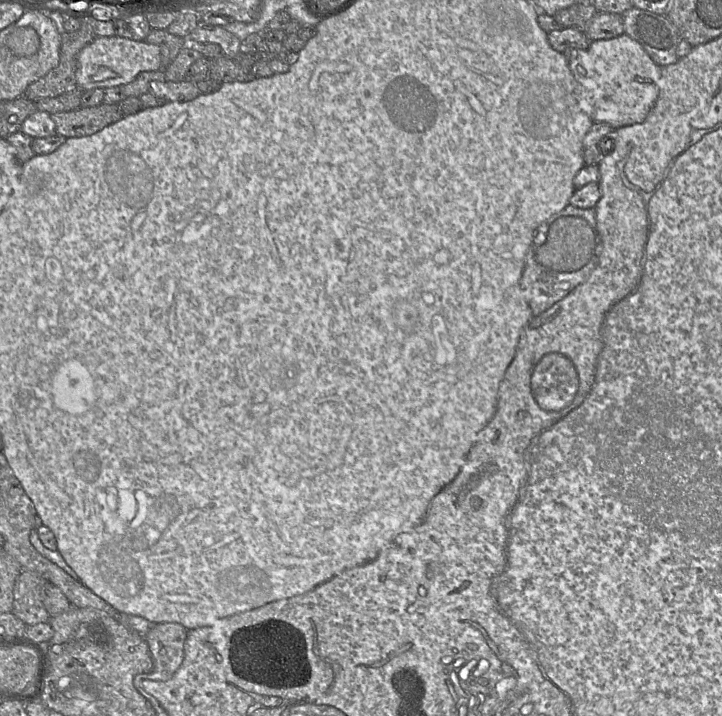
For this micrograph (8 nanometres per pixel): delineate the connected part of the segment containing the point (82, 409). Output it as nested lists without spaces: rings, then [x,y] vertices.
[[[80,361],[63,362],[52,377],[51,398],[53,404],[66,413],[86,413],[94,407],[97,400],[93,375]]]

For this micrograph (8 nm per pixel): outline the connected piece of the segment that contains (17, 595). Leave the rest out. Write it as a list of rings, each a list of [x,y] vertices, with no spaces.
[[[22,570],[15,581],[12,613],[27,626],[49,622],[50,615],[41,598],[41,589],[45,583],[50,582],[28,570]]]

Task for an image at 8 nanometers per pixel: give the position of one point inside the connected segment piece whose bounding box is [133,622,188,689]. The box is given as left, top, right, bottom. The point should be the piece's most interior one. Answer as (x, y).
(166, 640)

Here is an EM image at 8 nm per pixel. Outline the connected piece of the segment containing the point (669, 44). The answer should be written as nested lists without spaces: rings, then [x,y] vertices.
[[[636,7],[621,15],[624,33],[639,42],[657,65],[666,66],[678,60],[676,50],[681,37],[666,15]]]

